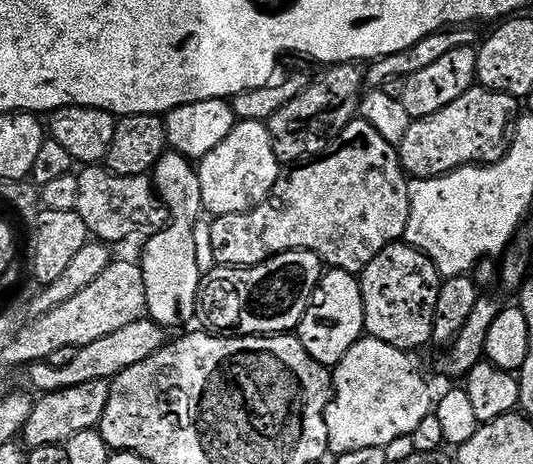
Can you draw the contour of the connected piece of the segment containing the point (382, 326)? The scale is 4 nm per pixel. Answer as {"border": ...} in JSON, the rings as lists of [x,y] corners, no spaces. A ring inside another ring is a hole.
{"border":[[[403,243],[388,245],[364,268],[364,272],[359,274],[359,279],[364,304],[364,332],[367,336],[405,351],[420,349],[432,341],[434,315],[438,307],[438,291],[442,278],[434,263],[421,249]]]}

